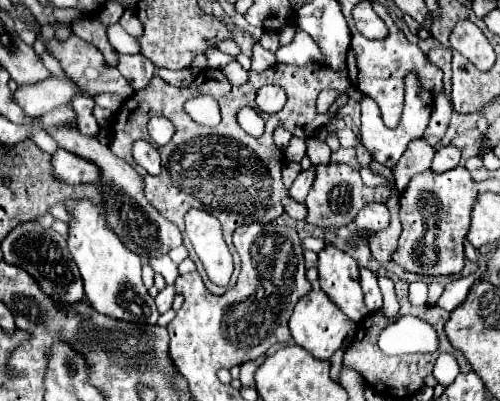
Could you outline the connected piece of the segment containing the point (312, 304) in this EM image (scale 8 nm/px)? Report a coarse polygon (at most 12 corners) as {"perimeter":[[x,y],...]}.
{"perimeter":[[311,289],[289,319],[297,345],[331,359],[355,329],[339,307]]}

